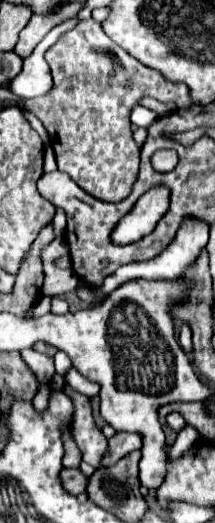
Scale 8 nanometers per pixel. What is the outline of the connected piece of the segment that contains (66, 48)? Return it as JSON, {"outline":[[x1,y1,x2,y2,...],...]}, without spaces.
{"outline":[[95,19,79,21,71,31,63,33,59,41,45,53,45,61,49,63,53,75,51,91,43,97,21,101,45,125,51,137,51,147,55,151,59,171,67,173,83,191,101,201,111,203,123,201,131,191,131,185,135,183,139,171,139,145,131,135,131,121,129,121,131,109,143,97,153,97,163,103,175,103,179,109,189,109,193,105,189,87,183,83,171,83,163,79,163,75,157,73,155,69,149,69,139,61,135,61,129,53,125,53,103,33,101,25]]}

